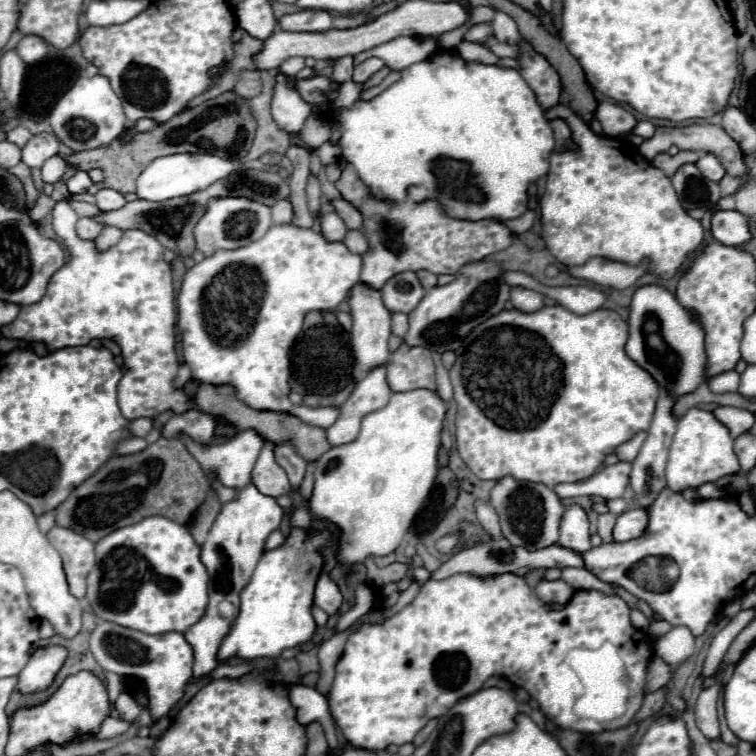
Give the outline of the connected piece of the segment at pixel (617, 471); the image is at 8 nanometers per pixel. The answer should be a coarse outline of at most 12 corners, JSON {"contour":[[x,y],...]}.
{"contour":[[619,461],[587,481],[561,483],[561,499],[597,495],[617,499],[623,495],[631,465]]}

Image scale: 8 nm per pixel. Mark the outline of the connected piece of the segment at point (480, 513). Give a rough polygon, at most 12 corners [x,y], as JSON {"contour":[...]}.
{"contour":[[477,501],[477,519],[491,537],[501,537],[499,517],[485,501]]}

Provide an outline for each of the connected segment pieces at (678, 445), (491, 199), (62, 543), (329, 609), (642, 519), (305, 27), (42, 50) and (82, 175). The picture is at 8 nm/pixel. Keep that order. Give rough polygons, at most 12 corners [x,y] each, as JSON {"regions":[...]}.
{"regions":[[[689,409],[667,463],[673,491],[741,471],[713,413]],[[451,51],[339,113],[375,197],[515,219],[555,137]],[[55,525],[47,539],[59,551],[73,597],[85,597],[95,545]],[[321,573],[315,585],[315,605],[333,615],[341,591]],[[645,509],[621,513],[613,527],[613,541],[639,537],[647,527]],[[323,9],[283,15],[283,31],[327,31],[333,15]],[[23,35],[19,57],[29,65],[47,55],[49,45],[41,37]],[[85,171],[65,181],[71,195],[87,191],[93,183]]]}

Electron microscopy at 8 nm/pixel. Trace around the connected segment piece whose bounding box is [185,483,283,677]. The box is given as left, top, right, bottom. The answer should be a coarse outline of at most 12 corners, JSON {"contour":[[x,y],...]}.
{"contour":[[253,483],[201,547],[209,605],[185,631],[195,677],[219,665],[239,593],[283,509]]}

